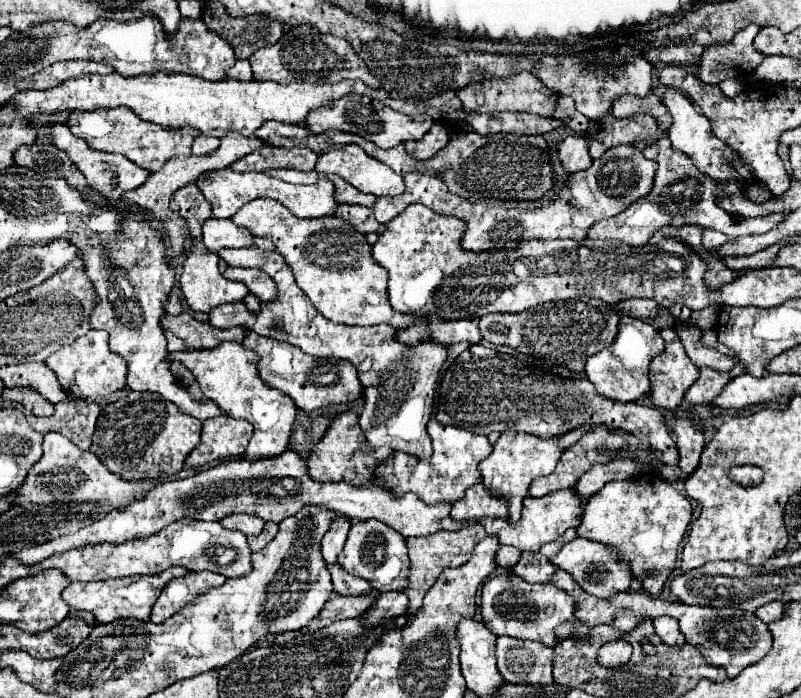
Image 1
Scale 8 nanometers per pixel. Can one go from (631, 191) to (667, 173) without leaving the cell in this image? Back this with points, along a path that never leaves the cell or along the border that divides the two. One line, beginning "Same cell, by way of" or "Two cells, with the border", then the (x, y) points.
Two cells, with the border (591, 228), (602, 220), (617, 216), (639, 199), (649, 196), (653, 188), (657, 164), (642, 154), (642, 146)

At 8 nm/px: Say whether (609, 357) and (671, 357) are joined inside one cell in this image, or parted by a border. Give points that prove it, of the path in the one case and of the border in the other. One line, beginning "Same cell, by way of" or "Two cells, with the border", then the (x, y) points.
Two cells, with the border (647, 396), (650, 393), (650, 381), (648, 380), (650, 362), (656, 356), (658, 356), (658, 354), (661, 354), (665, 348), (665, 342), (659, 330)

